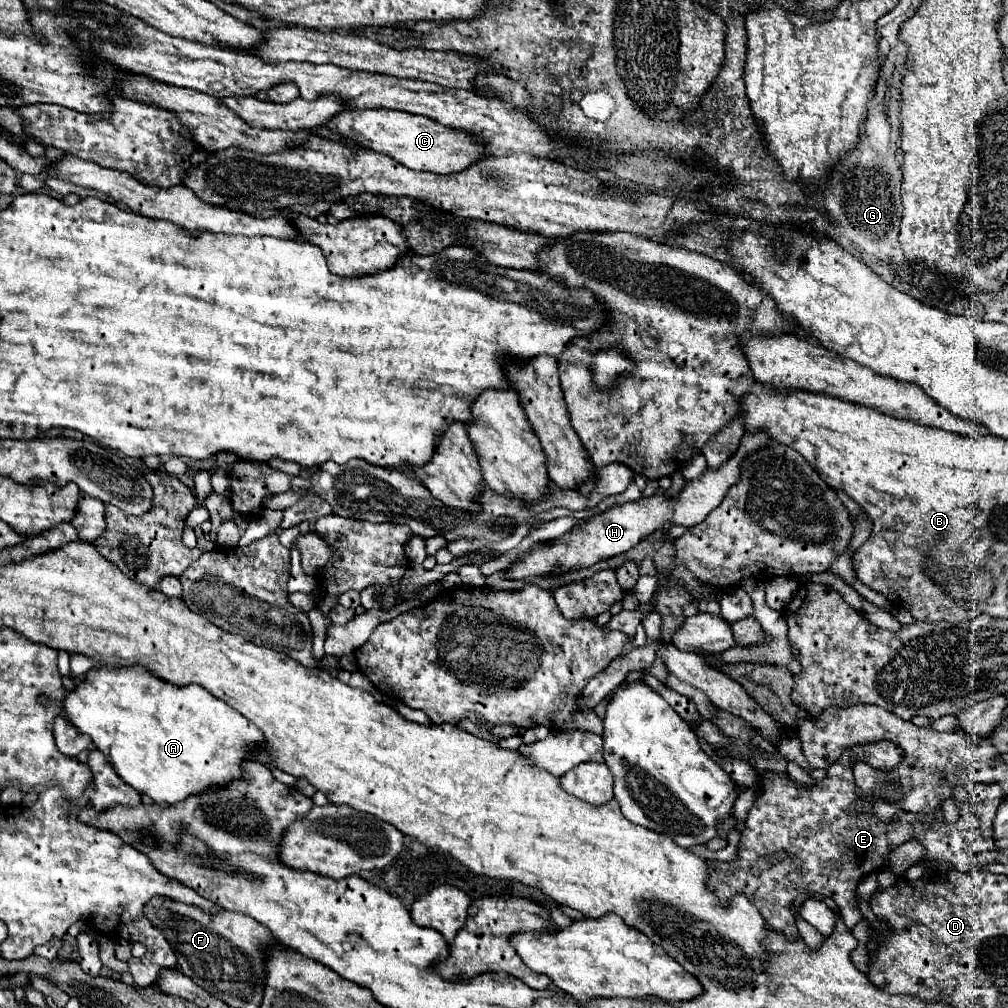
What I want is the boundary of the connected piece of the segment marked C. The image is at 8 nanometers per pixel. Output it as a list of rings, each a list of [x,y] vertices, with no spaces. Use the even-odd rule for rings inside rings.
[[[344,109],[334,115],[324,127],[340,137],[346,137],[354,143],[360,143],[376,153],[388,155],[400,165],[406,165],[414,171],[432,171],[432,173],[456,173],[458,169],[466,169],[472,161],[486,157],[484,149],[478,141],[462,131],[450,129],[436,121],[430,121],[422,115],[412,115],[404,111],[392,109]]]

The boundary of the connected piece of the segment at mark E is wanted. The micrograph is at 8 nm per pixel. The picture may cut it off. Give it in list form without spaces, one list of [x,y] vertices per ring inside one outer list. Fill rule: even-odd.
[[[880,741],[874,745],[872,743],[854,745],[854,747],[844,749],[842,757],[836,759],[826,769],[826,777],[816,781],[814,785],[800,785],[788,773],[778,773],[778,771],[770,771],[770,769],[760,771],[758,773],[760,775],[760,793],[758,793],[752,809],[748,811],[746,827],[744,827],[744,833],[742,833],[740,845],[738,845],[738,861],[732,861],[732,863],[714,861],[710,881],[708,881],[710,887],[716,891],[716,895],[720,895],[720,899],[724,903],[728,899],[732,899],[732,895],[738,891],[746,893],[748,899],[752,903],[756,903],[756,907],[760,909],[764,919],[768,919],[772,929],[784,931],[788,937],[796,937],[798,929],[794,925],[794,915],[790,911],[790,903],[796,899],[796,895],[802,895],[802,893],[828,895],[840,907],[842,921],[848,921],[850,913],[854,913],[854,909],[858,909],[856,885],[860,883],[860,879],[870,873],[880,873],[882,869],[888,869],[892,849],[900,847],[906,841],[914,839],[926,849],[920,865],[924,865],[928,869],[938,869],[940,865],[950,865],[950,869],[956,869],[956,871],[982,871],[982,869],[986,869],[988,863],[996,863],[998,857],[1002,855],[1002,849],[998,849],[998,845],[996,845],[992,821],[994,821],[996,809],[1002,799],[1000,785],[992,785],[990,799],[982,799],[976,803],[958,801],[960,815],[958,815],[956,823],[936,821],[934,813],[910,813],[910,811],[898,811],[896,819],[880,821],[874,813],[874,805],[870,805],[868,801],[864,801],[862,797],[856,795],[856,783],[854,783],[854,775],[852,775],[854,761],[864,761],[876,769],[892,771],[892,769],[896,769],[896,765],[902,763],[902,757],[904,757],[904,753],[898,749],[898,745],[890,743],[890,741]],[[776,849],[788,849],[794,855],[792,861],[768,865],[764,861],[764,853],[774,853]]]

